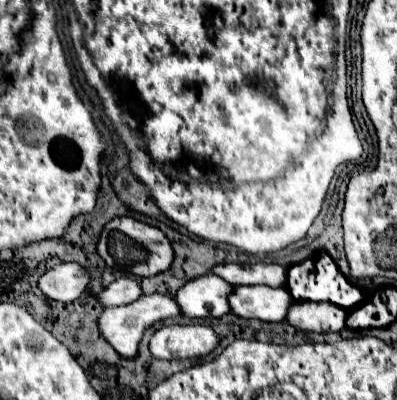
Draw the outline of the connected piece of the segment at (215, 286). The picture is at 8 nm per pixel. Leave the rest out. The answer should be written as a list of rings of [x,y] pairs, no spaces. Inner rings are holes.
[[[202,275],[188,281],[188,285],[182,285],[174,299],[184,317],[222,317],[230,313],[228,293],[232,293],[232,289],[234,287],[216,275]]]

